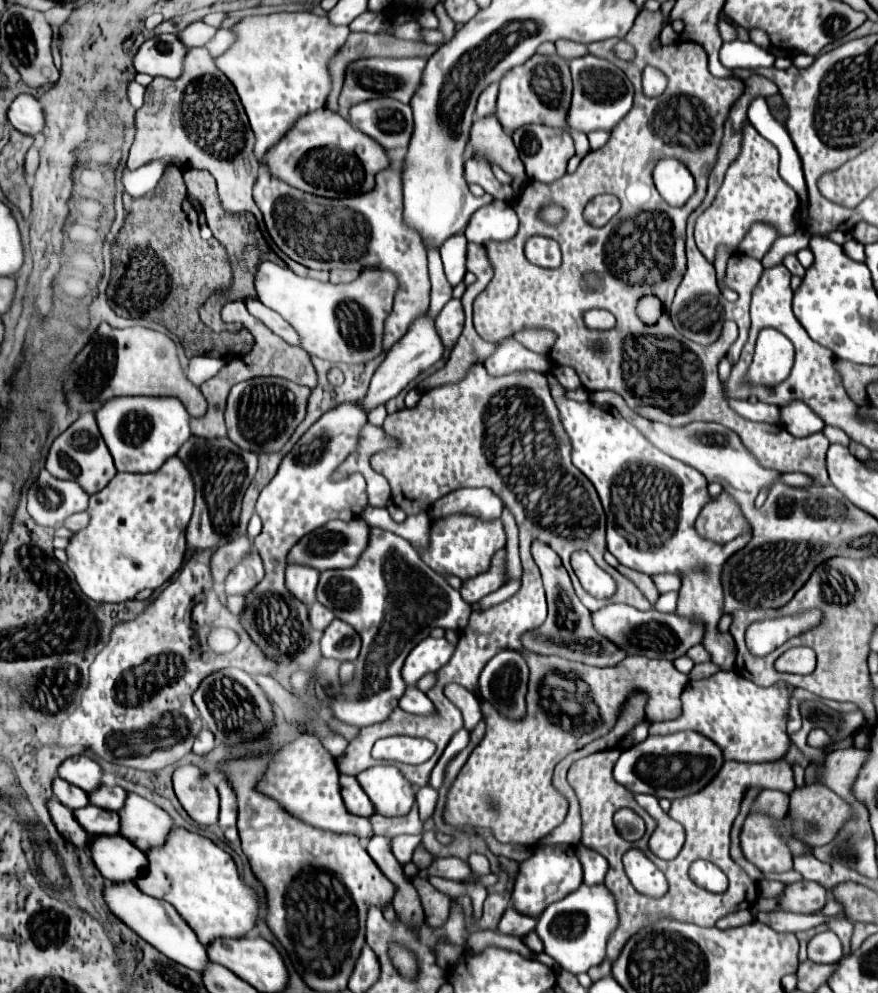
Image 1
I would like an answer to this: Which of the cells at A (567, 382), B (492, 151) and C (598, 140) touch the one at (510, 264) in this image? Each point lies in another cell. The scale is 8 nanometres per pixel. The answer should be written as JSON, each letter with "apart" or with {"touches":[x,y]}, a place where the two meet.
{"A":{"touches":[572,369]},"B":{"touches":[523,187]},"C":{"touches":[604,144]}}

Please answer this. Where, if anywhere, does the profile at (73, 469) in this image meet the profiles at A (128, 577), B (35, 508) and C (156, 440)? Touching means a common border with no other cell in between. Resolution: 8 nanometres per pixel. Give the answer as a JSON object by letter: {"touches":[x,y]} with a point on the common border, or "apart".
{"A":{"touches":[105,485]},"B":{"touches":[67,479]},"C":{"touches":[104,442]}}

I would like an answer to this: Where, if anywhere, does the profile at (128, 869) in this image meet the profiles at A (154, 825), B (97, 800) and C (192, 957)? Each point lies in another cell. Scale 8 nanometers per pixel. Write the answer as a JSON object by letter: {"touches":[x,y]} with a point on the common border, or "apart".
{"A":{"touches":[132,842]},"B":"apart","C":{"touches":[120,881]}}

